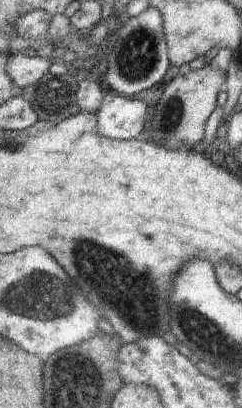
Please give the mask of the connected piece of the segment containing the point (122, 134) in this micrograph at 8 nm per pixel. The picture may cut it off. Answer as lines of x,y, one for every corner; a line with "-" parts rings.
108,90
97,112
99,129
113,139
135,139
148,128
151,112
146,102

